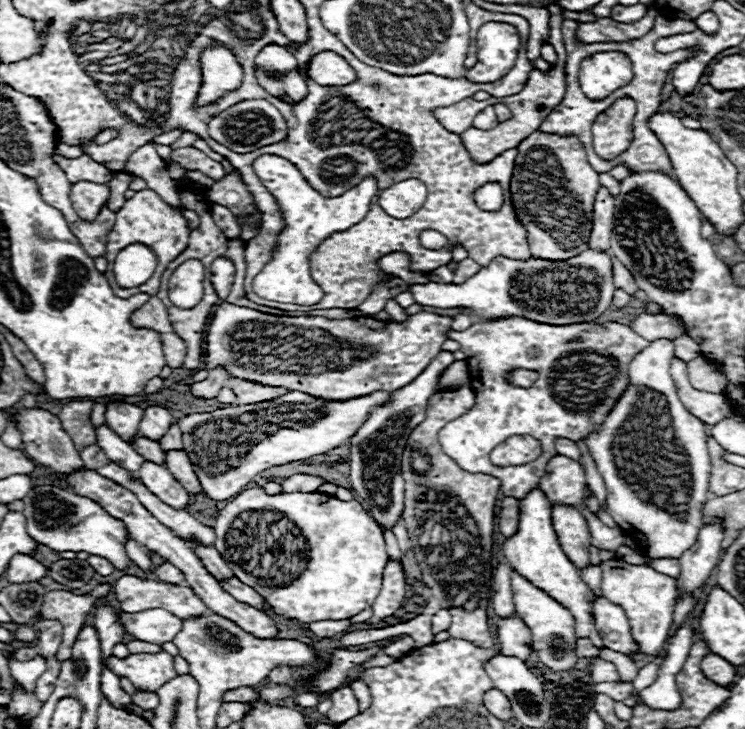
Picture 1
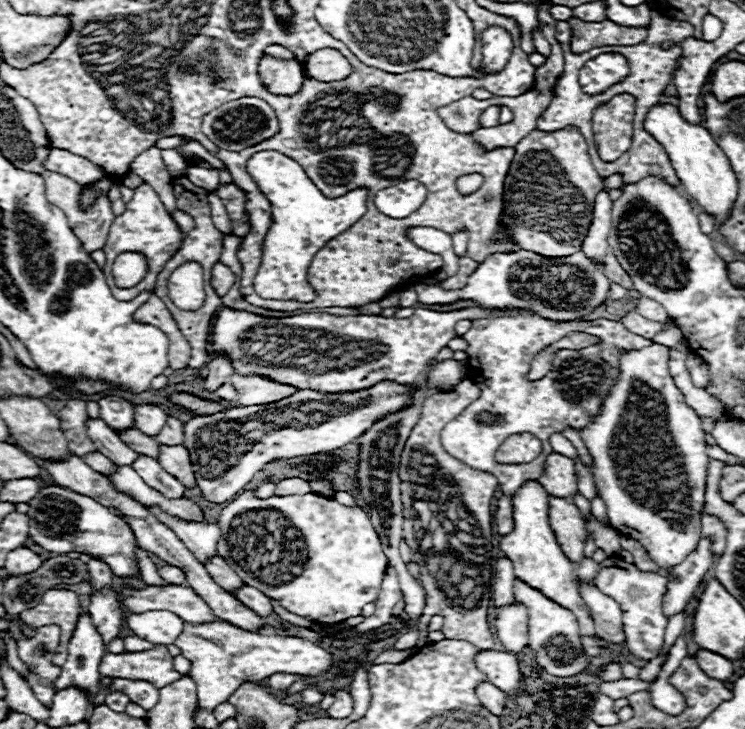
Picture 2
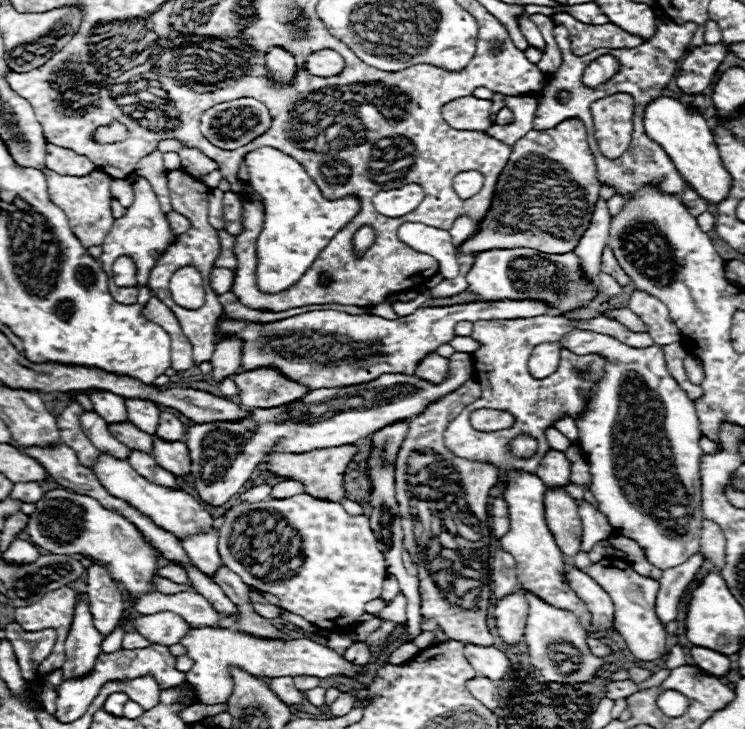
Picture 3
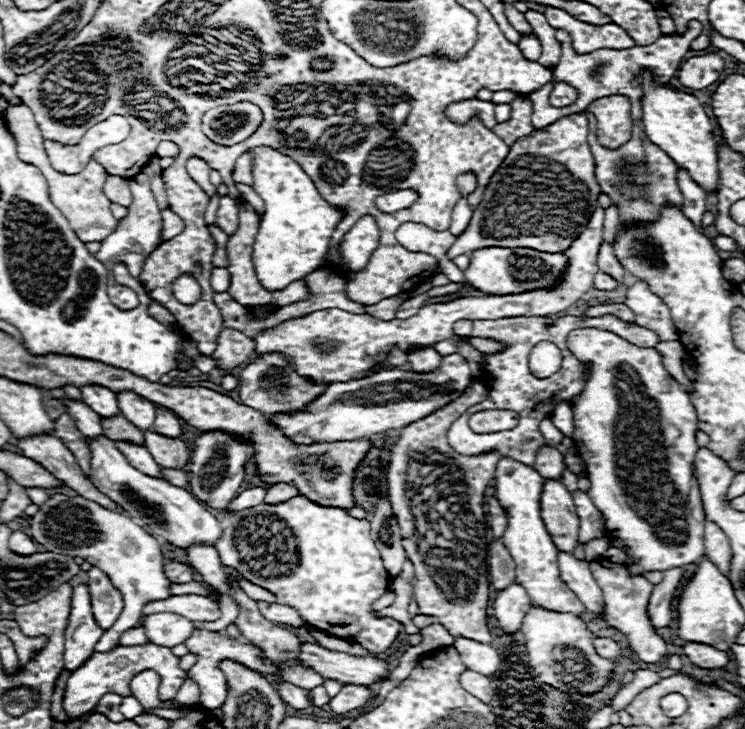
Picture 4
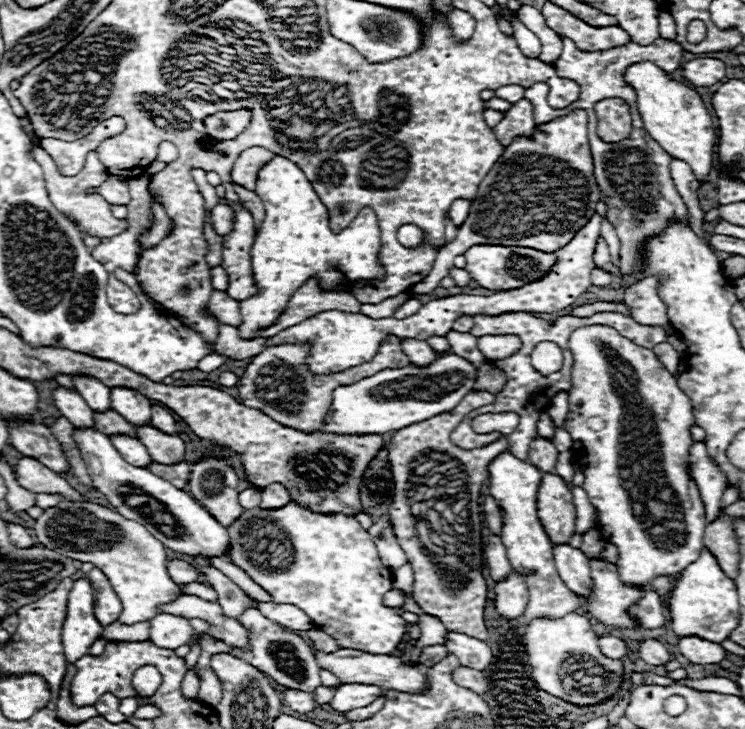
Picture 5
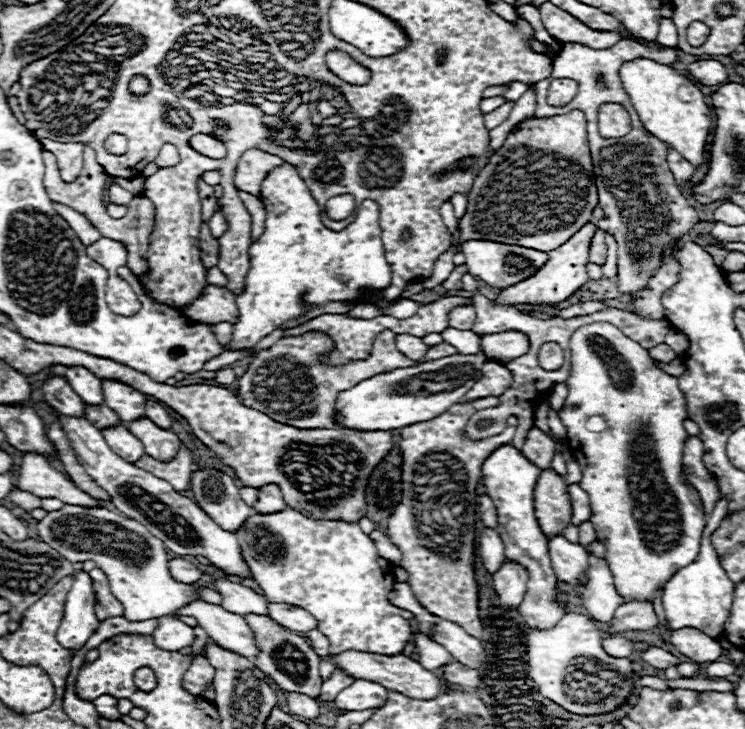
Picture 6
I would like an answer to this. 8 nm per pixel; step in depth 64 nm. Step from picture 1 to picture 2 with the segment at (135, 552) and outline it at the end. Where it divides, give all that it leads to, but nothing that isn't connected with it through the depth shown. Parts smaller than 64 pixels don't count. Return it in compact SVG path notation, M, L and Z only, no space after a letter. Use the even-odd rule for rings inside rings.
M136 548L136 556L138 556L138 564L140 564L140 574L142 574L146 584L166 584L160 578L160 574L156 570L156 564L152 562L152 558L142 548Z

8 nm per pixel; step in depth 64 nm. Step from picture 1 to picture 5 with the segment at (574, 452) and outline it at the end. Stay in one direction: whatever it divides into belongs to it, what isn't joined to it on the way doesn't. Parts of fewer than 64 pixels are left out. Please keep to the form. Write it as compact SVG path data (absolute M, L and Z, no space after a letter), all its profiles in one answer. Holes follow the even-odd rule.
M546 411L540 414L538 434L540 434L540 436L546 436L546 440L552 440L552 438L554 438L554 424L552 424L552 420L550 420L550 416L546 414Z

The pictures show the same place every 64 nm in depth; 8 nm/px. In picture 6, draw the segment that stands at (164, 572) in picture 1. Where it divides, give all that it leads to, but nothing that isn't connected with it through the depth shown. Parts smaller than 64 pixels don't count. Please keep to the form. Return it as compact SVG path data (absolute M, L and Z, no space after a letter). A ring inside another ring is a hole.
M174 558L174 560L170 560L170 562L168 562L168 568L170 568L170 572L172 572L172 578L178 580L178 582L182 582L182 584L194 584L194 582L198 582L200 576L202 576L202 572L200 572L192 562L188 562L188 560L184 560L184 558Z

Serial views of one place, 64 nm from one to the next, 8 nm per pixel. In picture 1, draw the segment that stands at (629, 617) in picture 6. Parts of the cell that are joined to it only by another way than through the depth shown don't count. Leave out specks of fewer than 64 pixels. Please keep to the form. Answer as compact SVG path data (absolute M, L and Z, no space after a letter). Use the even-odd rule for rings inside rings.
M710 522L700 526L694 548L686 550L680 558L682 572L680 572L680 578L676 580L676 586L680 592L682 590L692 592L700 584L704 584L704 580L710 576L714 566L720 562L722 540L724 540L724 528L720 522Z

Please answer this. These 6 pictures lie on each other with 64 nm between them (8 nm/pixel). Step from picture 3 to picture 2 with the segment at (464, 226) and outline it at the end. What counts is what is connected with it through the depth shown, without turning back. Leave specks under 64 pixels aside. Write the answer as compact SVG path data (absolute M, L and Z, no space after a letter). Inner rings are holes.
M458 232L452 236L454 242L454 254L456 256L466 256L466 244L468 244L468 234L466 232Z

